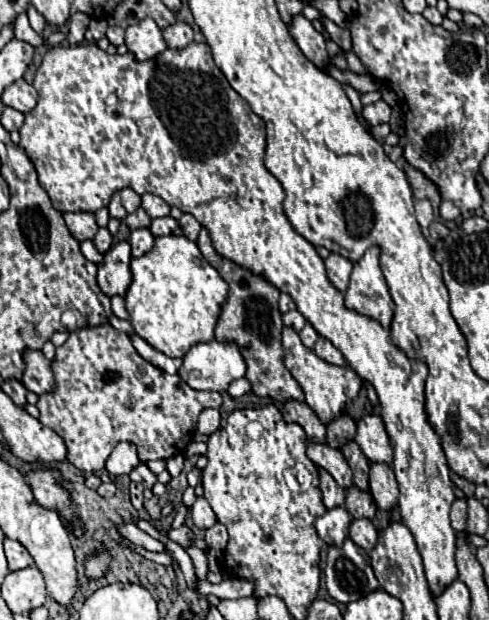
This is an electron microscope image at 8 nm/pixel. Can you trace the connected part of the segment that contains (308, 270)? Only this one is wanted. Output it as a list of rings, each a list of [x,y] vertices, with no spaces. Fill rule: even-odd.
[[[192,42],[182,50],[166,50],[146,62],[138,62],[130,52],[124,56],[106,54],[96,44],[54,46],[42,58],[34,76],[34,88],[38,90],[38,106],[26,114],[20,128],[20,148],[24,148],[32,160],[40,186],[48,192],[56,210],[96,212],[108,206],[110,198],[122,188],[160,196],[170,206],[192,214],[210,232],[218,254],[254,274],[264,274],[280,292],[288,292],[314,330],[328,338],[344,354],[348,366],[376,388],[380,396],[380,416],[394,450],[392,468],[400,488],[398,506],[402,522],[414,534],[430,590],[440,594],[458,576],[454,562],[456,532],[448,516],[456,496],[450,480],[450,466],[446,466],[446,454],[442,454],[442,440],[426,418],[424,382],[428,366],[398,350],[398,346],[390,342],[390,332],[380,322],[344,306],[344,296],[328,280],[322,258],[284,216],[284,190],[262,160],[266,148],[262,120],[246,106],[244,98],[238,98],[238,94],[230,90],[230,84],[222,78],[222,72],[212,60],[210,46]]]

